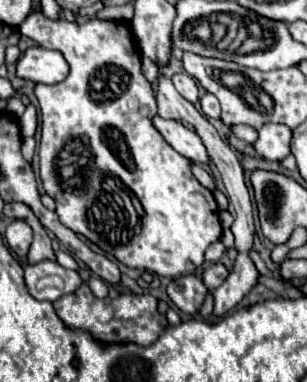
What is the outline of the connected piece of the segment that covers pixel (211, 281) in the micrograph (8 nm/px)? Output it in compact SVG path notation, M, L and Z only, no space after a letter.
M212 263L212 265L206 265L202 269L202 275L200 279L204 281L204 285L212 291L216 287L222 285L222 281L228 277L228 269L222 265L222 263Z

